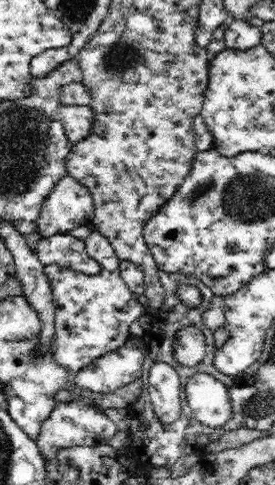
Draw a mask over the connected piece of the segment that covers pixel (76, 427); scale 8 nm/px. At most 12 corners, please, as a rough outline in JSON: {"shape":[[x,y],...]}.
{"shape":[[58,402],[41,426],[45,460],[58,447],[109,445],[116,431],[102,410]]}

